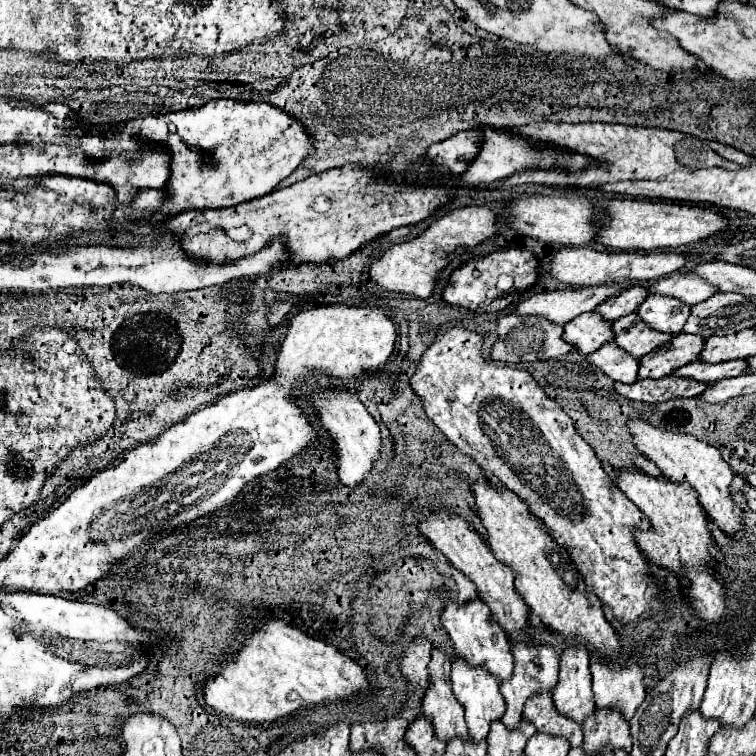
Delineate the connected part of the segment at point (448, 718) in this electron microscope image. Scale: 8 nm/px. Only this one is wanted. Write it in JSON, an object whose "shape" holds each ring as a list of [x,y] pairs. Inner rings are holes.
{"shape":[[[432,650],[428,664],[430,686],[424,696],[424,716],[430,718],[436,738],[450,742],[452,738],[468,740],[468,728],[464,720],[464,708],[456,700],[450,682],[450,656],[440,650]]]}

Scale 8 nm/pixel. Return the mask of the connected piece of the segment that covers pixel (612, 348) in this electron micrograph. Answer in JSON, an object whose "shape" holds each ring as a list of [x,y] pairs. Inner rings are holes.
{"shape":[[[606,342],[596,352],[590,352],[586,360],[598,366],[608,378],[616,382],[624,382],[624,384],[636,382],[636,370],[638,370],[636,362],[638,360],[630,358],[630,354],[624,354],[624,350],[620,350],[614,342]]]}

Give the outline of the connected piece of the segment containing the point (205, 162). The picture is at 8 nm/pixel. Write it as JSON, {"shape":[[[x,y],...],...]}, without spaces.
{"shape":[[[212,100],[202,108],[172,112],[166,116],[148,116],[136,118],[126,122],[122,128],[110,128],[108,132],[94,134],[84,138],[82,150],[88,158],[106,158],[112,152],[128,152],[136,148],[136,142],[166,142],[172,150],[172,178],[168,180],[168,194],[170,198],[166,204],[148,220],[156,224],[170,214],[190,210],[190,208],[224,208],[234,206],[244,200],[252,200],[272,192],[284,178],[288,178],[294,170],[304,162],[306,156],[314,154],[314,136],[306,130],[296,116],[288,114],[286,110],[268,104],[268,102],[240,102],[240,100]]]}

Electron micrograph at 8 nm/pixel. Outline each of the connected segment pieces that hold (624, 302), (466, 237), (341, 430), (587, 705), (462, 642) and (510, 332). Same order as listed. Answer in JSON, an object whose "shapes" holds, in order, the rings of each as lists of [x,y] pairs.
{"shapes":[[[[632,286],[622,290],[622,294],[616,294],[614,298],[606,298],[602,304],[596,306],[594,312],[598,312],[604,320],[614,322],[616,318],[632,314],[632,310],[636,310],[636,306],[640,306],[640,302],[644,302],[646,296],[648,296],[646,288]]],[[[464,206],[446,212],[436,222],[432,222],[422,234],[408,242],[394,244],[370,266],[370,280],[376,282],[384,292],[412,294],[416,298],[428,298],[434,290],[438,272],[448,266],[450,254],[462,246],[476,246],[482,240],[488,240],[496,234],[494,214],[484,206]]],[[[326,392],[312,394],[308,400],[316,406],[322,426],[334,440],[336,456],[338,456],[338,478],[344,486],[356,488],[358,482],[366,480],[372,474],[372,466],[378,462],[382,454],[382,436],[376,420],[368,414],[366,406],[358,400],[358,396],[348,392]]],[[[570,646],[560,656],[560,678],[552,700],[562,716],[584,726],[584,720],[594,714],[590,678],[590,656],[582,646]]],[[[474,600],[474,602],[462,604],[462,606],[450,604],[442,612],[442,624],[454,644],[456,654],[462,656],[468,662],[468,666],[486,668],[498,682],[508,680],[512,676],[514,656],[512,656],[508,638],[494,622],[490,622],[490,610],[486,608],[486,604],[482,600]]],[[[506,314],[498,318],[498,338],[490,350],[490,360],[494,362],[504,362],[504,364],[518,364],[518,362],[534,362],[534,360],[548,360],[562,356],[572,350],[562,340],[562,326],[556,326],[544,318],[538,316],[528,316],[520,318],[518,314]]]]}

